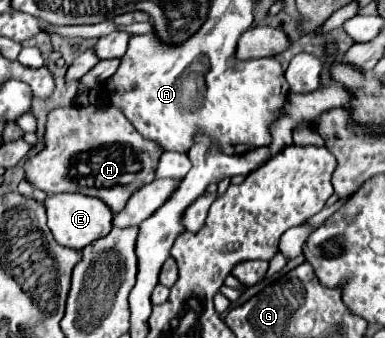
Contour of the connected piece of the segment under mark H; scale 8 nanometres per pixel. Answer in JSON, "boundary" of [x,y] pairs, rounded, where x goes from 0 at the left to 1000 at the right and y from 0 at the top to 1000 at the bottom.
{"boundary":[[[153,317],[127,328],[117,435],[65,476],[65,530],[117,571],[210,571],[252,583],[309,624],[356,553],[397,536],[397,494],[418,464],[403,423],[371,411],[294,317]]]}

